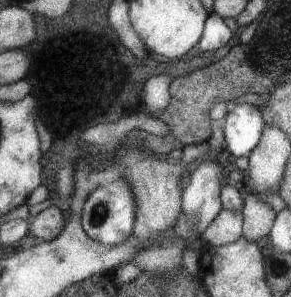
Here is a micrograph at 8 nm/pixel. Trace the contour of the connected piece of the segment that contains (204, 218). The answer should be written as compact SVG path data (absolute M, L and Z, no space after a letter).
M204 161L190 176L181 208L182 215L195 220L195 233L201 234L223 209L222 172L224 168L220 163Z

